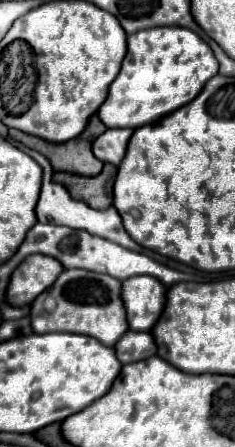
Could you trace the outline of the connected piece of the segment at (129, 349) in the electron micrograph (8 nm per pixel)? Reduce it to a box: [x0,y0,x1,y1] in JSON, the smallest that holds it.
[115,331,157,363]

